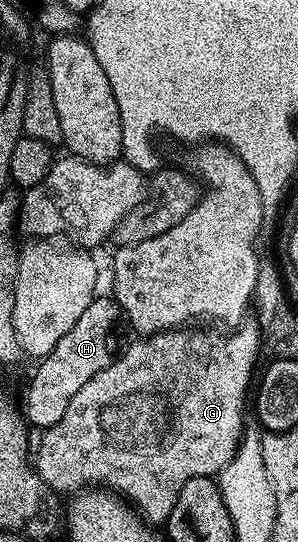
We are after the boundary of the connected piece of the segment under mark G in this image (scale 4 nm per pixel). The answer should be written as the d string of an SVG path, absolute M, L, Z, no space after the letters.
M244 324L235 332L228 332L225 338L216 334L184 334L188 332L165 332L141 337L140 342L132 342L125 348L124 354L117 353L112 362L98 376L86 380L82 389L70 400L70 408L62 415L58 424L47 427L42 436L42 446L34 457L34 469L41 480L61 495L71 495L73 492L83 491L85 488L107 488L115 492L121 499L134 504L134 510L145 523L167 523L170 512L178 500L178 490L191 478L207 478L219 475L220 469L234 456L240 439L246 429L244 423L244 401L249 401L248 385L252 382L252 373L256 370L256 357L260 354L261 331L255 325Z

